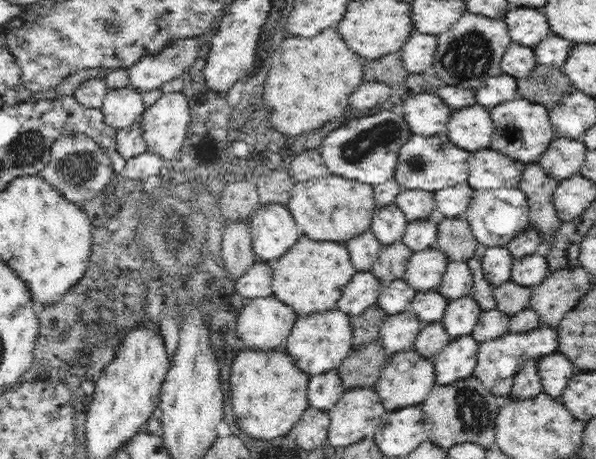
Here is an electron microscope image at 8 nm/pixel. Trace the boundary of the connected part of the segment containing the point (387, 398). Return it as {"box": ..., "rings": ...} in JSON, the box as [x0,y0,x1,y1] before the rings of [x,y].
{"box":[374,350,435,412],"rings":[[[407,350],[389,357],[389,361],[380,371],[374,390],[387,412],[394,412],[404,407],[422,404],[435,384],[435,368],[429,359],[420,357],[415,350]]]}

